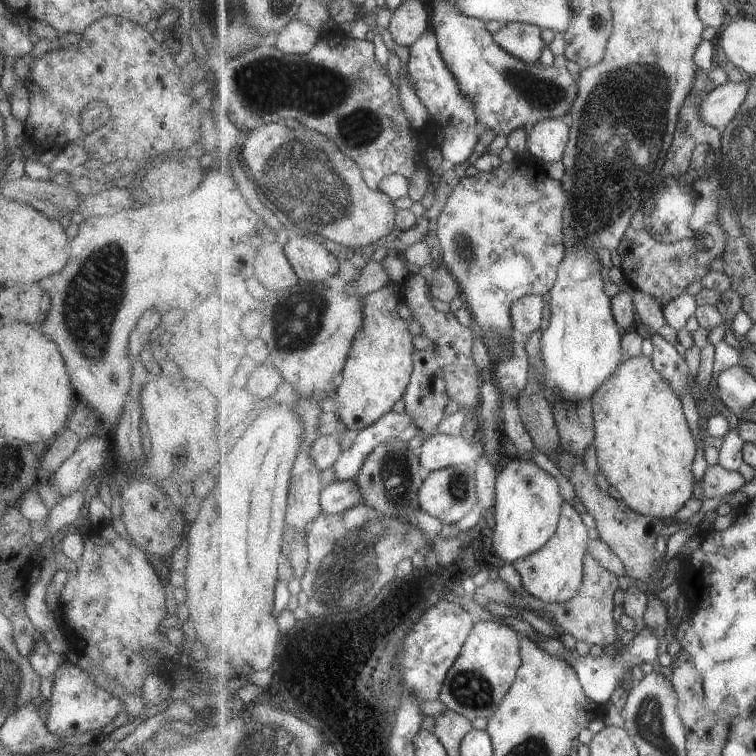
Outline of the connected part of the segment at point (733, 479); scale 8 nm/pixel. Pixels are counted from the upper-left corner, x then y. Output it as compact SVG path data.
M708 465L703 476L703 488L706 498L723 498L747 484L745 476L739 470L723 468L720 465Z

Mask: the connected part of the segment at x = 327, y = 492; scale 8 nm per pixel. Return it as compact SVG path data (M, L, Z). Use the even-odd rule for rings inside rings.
M347 480L347 482L336 481L324 487L322 495L323 512L336 515L353 508L355 505L365 505L367 500L361 492L361 484L358 480Z

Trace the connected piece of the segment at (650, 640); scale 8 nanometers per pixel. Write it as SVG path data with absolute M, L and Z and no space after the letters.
M645 627L641 632L636 633L634 636L625 640L619 652L613 654L613 656L606 655L606 651L599 656L580 656L576 650L569 651L557 636L545 637L541 633L537 633L537 646L540 646L549 652L551 656L555 658L563 658L567 664L571 664L575 670L577 670L577 676L581 680L581 686L585 686L585 694L595 700L599 705L605 705L610 702L615 694L615 690L619 688L620 683L623 684L625 676L631 675L631 670L634 666L639 666L641 663L649 662L656 666L657 658L659 654L659 634L653 632L651 628Z

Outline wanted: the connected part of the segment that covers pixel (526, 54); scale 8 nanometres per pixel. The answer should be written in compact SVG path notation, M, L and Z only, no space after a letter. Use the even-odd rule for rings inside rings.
M511 21L505 23L501 29L497 30L497 32L493 34L493 38L500 43L501 48L509 51L509 54L520 58L523 62L537 64L539 63L539 58L541 58L541 52L543 52L543 48L545 48L546 45L545 42L543 42L541 32L543 32L543 29L540 26Z

